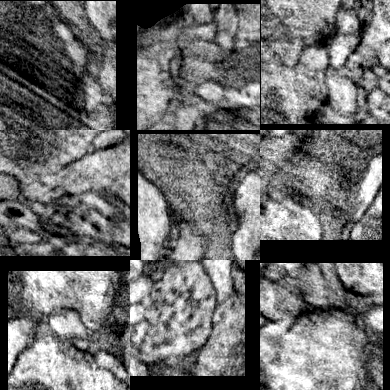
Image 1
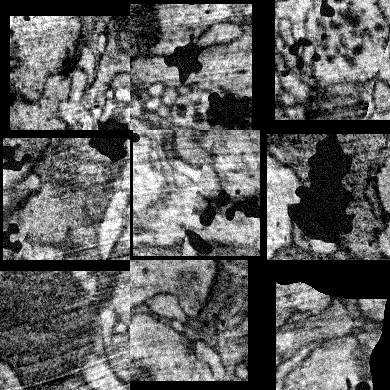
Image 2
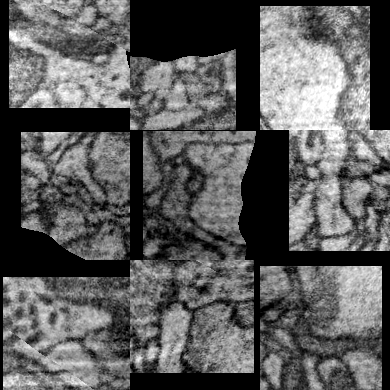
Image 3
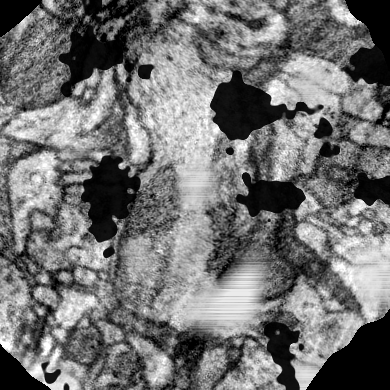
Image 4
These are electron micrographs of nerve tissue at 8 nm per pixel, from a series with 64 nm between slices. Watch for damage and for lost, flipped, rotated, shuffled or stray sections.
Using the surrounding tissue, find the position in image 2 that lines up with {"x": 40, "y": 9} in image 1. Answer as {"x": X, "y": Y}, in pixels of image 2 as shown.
{"x": 335, "y": 255}

